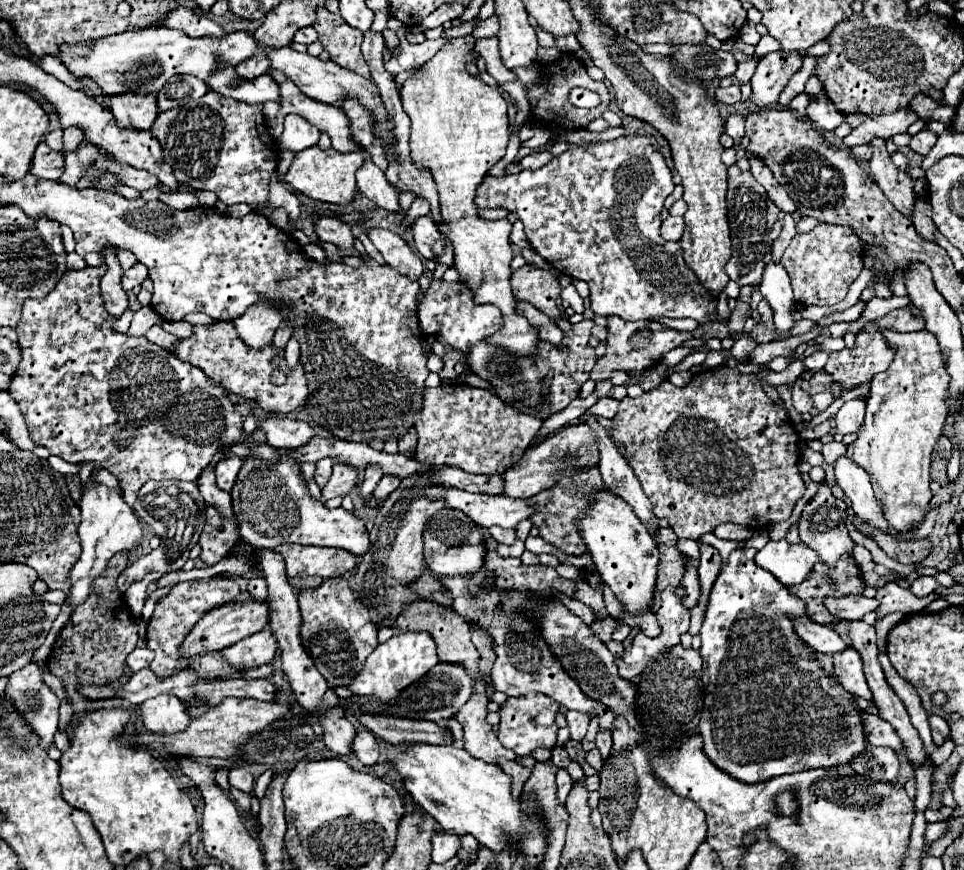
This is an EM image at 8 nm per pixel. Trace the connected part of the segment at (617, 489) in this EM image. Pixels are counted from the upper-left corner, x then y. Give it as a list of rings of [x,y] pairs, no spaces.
[[[585,413],[583,417],[585,417],[587,425],[599,437],[599,449],[601,449],[599,473],[601,473],[603,485],[609,491],[613,491],[615,495],[623,497],[633,507],[633,511],[641,519],[641,523],[645,523],[649,533],[655,533],[657,531],[657,517],[653,517],[653,507],[649,505],[649,499],[645,497],[635,473],[629,469],[627,461],[621,457],[621,453],[617,451],[617,447],[611,441],[611,437],[607,437],[607,429],[597,423],[595,415]]]

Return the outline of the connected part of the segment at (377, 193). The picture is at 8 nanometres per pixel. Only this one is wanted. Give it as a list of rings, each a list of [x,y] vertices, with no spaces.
[[[371,159],[365,161],[363,169],[357,173],[357,185],[359,191],[365,193],[365,197],[377,203],[377,207],[387,209],[391,213],[399,211],[399,193],[393,185],[389,185],[383,171],[377,169],[377,165],[373,165]]]

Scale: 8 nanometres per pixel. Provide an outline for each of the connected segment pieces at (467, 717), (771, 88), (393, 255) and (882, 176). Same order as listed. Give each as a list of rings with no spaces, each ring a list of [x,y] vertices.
[[[471,693],[469,701],[455,713],[455,719],[465,729],[465,751],[489,763],[497,763],[497,757],[515,759],[517,755],[499,743],[497,733],[485,721],[487,703],[489,703],[489,697],[485,693],[483,695]]]
[[[775,51],[765,55],[761,61],[761,73],[755,73],[751,77],[753,85],[753,95],[749,99],[751,105],[755,107],[769,107],[777,103],[781,91],[789,83],[791,75],[797,73],[803,65],[803,55],[801,53],[785,53],[785,51]]]
[[[375,227],[375,229],[367,229],[367,237],[377,247],[377,251],[383,255],[385,263],[397,269],[401,275],[409,277],[411,281],[417,281],[425,273],[421,259],[413,253],[413,249],[397,233]]]
[[[873,139],[871,145],[873,145],[873,157],[869,161],[869,171],[873,181],[881,187],[881,191],[893,203],[893,207],[907,219],[911,219],[917,201],[917,195],[913,191],[915,181],[905,171],[893,165],[883,139]]]

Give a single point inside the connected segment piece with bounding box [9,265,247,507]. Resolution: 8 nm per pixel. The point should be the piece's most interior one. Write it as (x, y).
(87, 394)

